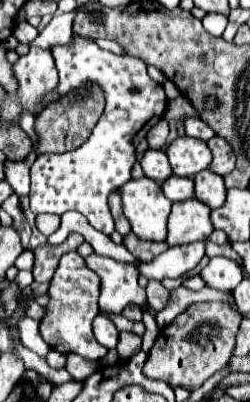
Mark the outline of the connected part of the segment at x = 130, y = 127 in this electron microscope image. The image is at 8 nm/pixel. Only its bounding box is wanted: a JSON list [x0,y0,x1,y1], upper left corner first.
[30,36,166,234]

